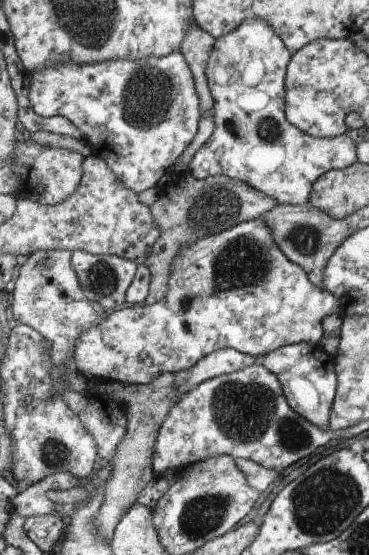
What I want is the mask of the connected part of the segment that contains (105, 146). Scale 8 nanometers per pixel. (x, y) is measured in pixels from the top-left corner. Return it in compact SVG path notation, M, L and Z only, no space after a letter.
M182 52L173 53L166 57L151 57L132 61L131 59L119 59L116 61L105 61L99 65L75 65L70 61L62 61L57 65L53 65L42 71L32 73L32 85L30 88L30 101L33 105L33 110L42 117L65 117L74 122L83 132L83 140L87 141L93 149L95 155L103 157L108 165L116 172L116 175L128 186L131 190L143 192L149 188L158 188L158 182L167 174L171 166L175 166L178 158L185 152L185 149L192 144L196 137L199 128L199 120L202 117L202 108L200 96L196 87L196 78L194 77L190 63L186 61L185 55Z

